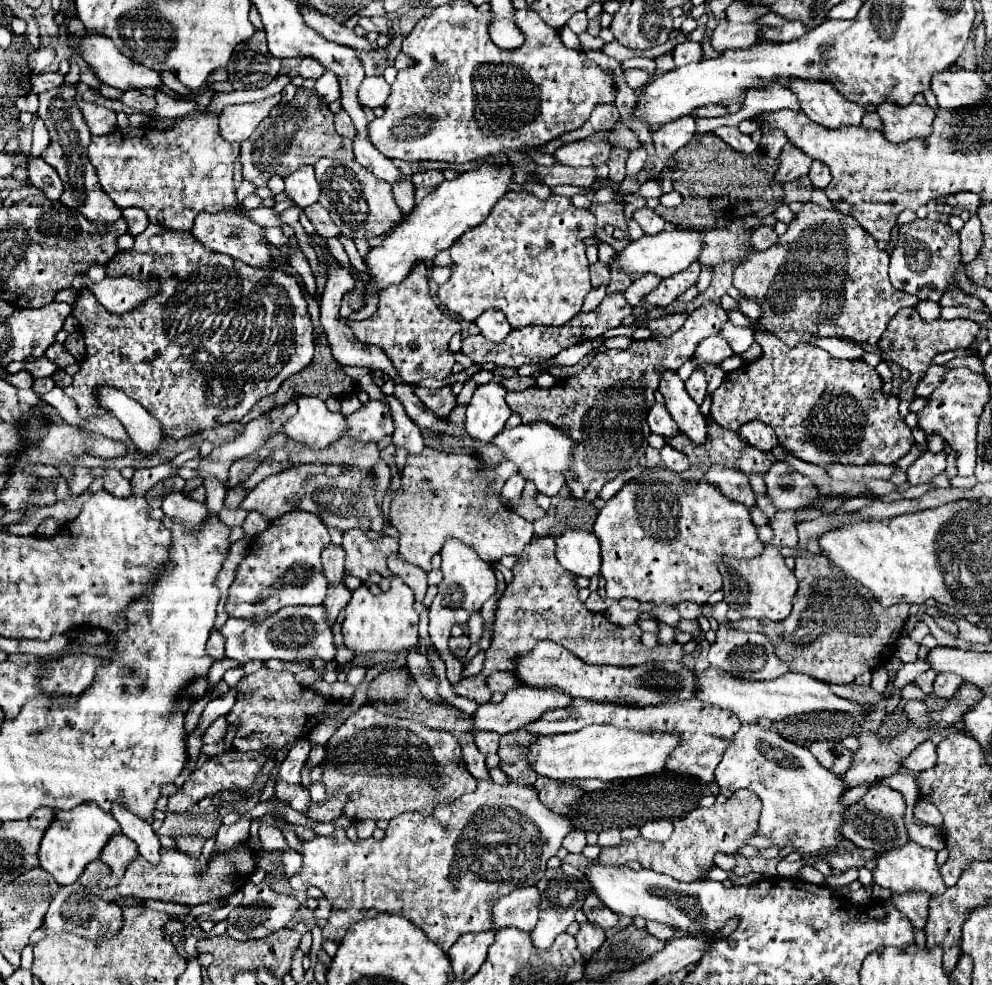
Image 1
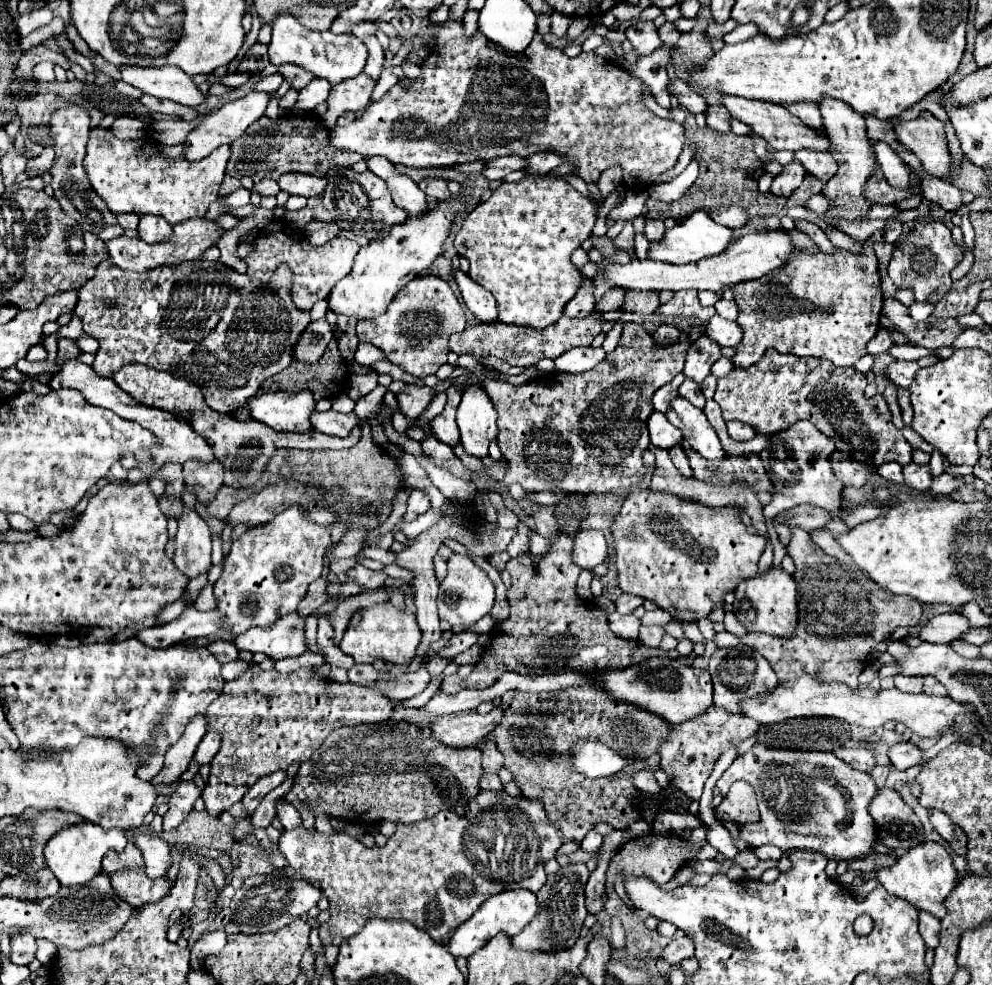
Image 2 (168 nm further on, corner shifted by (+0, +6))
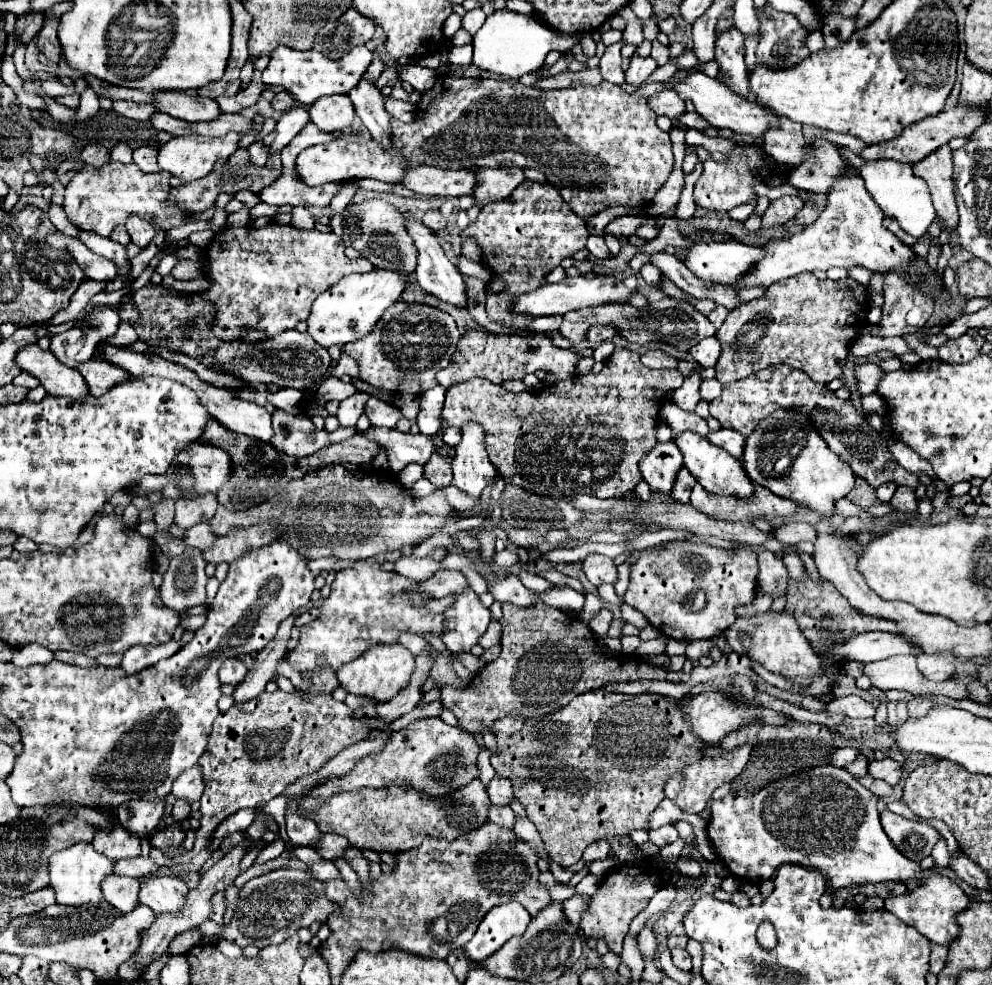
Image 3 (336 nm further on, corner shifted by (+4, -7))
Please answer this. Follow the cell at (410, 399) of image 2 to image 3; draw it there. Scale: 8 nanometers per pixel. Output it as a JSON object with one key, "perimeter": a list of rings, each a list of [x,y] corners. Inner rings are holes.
{"perimeter":[[[371,396],[365,404],[365,416],[369,418],[371,426],[385,426],[385,428],[395,428],[397,420],[401,418],[399,408]]]}

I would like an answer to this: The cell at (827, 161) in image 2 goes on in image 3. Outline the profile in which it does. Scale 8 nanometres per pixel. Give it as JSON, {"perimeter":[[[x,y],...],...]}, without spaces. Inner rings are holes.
{"perimeter":[[[777,116],[779,124],[771,126],[765,132],[763,150],[777,158],[777,162],[795,166],[801,162],[801,150],[805,146],[805,138],[801,134],[801,126],[785,116]]]}

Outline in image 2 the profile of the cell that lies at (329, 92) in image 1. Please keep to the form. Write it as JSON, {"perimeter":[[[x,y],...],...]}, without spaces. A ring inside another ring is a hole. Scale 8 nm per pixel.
{"perimeter":[[[315,77],[315,79],[299,93],[299,99],[297,99],[295,107],[293,107],[293,113],[313,111],[319,103],[325,103],[325,101],[327,101],[329,91],[331,91],[329,81],[325,81],[325,79],[321,79],[321,77]]]}

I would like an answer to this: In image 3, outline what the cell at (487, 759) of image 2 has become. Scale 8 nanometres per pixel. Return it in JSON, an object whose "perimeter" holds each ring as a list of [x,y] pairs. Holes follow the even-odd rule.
{"perimeter":[[[493,778],[491,784],[487,786],[487,792],[491,796],[491,802],[495,806],[511,806],[511,802],[515,800],[513,796],[513,788],[511,788],[511,782],[505,780],[505,778]]]}

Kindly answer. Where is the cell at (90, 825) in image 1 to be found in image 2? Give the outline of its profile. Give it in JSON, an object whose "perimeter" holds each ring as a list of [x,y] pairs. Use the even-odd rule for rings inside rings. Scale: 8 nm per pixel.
{"perimeter":[[[83,821],[77,825],[67,825],[61,831],[57,831],[55,837],[51,837],[45,845],[45,861],[47,867],[55,873],[61,885],[85,885],[95,875],[101,873],[101,859],[109,849],[121,851],[127,845],[127,837],[123,829],[101,829],[99,825],[91,821]]]}

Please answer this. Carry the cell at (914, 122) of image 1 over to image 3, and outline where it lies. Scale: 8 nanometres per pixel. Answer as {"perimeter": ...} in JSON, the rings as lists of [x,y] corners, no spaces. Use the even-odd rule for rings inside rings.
{"perimeter":[[[941,146],[941,150],[929,154],[921,162],[913,164],[913,172],[919,178],[925,178],[935,212],[945,228],[957,228],[959,214],[953,194],[953,162],[951,162],[951,148]]]}

